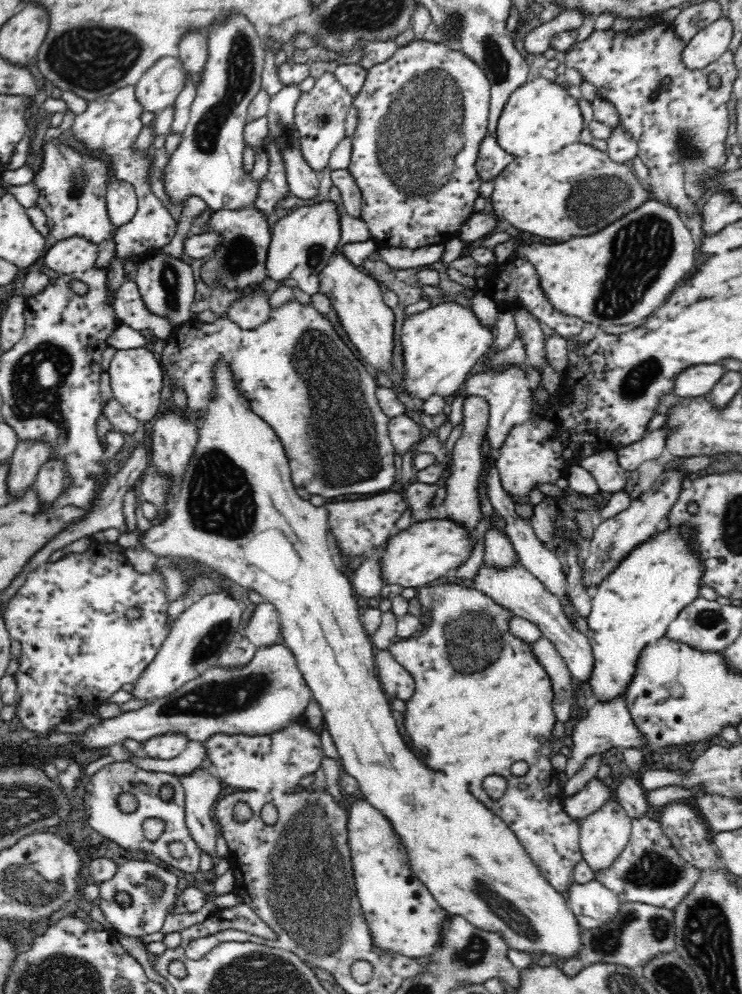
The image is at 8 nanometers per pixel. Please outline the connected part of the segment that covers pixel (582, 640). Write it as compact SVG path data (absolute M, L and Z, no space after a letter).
M522 563L511 569L488 569L481 566L478 574L469 583L475 589L494 599L498 605L510 610L514 615L521 616L533 622L540 630L542 638L546 638L555 647L557 654L564 659L573 679L581 685L587 685L594 667L592 648L588 638L579 631L569 619L563 608L563 603L552 594L532 573L528 572Z

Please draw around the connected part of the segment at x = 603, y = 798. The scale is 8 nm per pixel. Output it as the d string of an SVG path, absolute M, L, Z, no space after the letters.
M592 780L580 792L572 796L562 796L562 809L570 819L580 821L585 816L596 812L603 804L612 800L611 783L606 780Z

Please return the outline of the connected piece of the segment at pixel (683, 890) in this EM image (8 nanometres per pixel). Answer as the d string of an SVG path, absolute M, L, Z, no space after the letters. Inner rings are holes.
M638 816L631 820L631 832L625 849L613 864L595 879L613 891L621 901L642 902L672 909L682 902L698 876L698 869L686 863L670 845L670 839L662 833L660 823L651 816Z

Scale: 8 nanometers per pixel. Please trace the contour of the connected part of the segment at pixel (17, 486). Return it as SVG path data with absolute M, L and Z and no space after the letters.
M20 442L9 458L6 490L14 498L22 498L32 489L39 468L48 461L48 447L34 442Z

